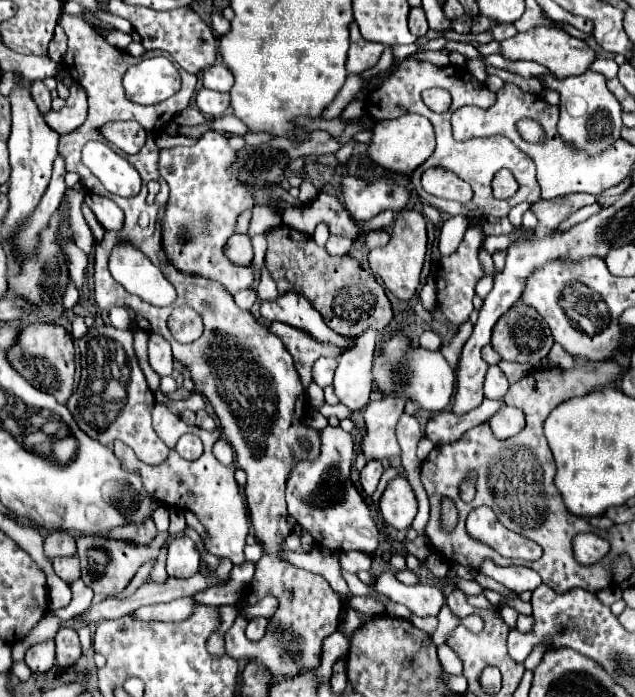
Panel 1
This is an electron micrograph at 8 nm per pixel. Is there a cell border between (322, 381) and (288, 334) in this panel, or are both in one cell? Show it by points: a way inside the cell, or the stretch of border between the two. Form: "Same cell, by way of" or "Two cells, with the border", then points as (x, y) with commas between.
Two cells, with the border (312, 381), (312, 368), (315, 364), (315, 361), (318, 361), (321, 357), (324, 356), (338, 358)

